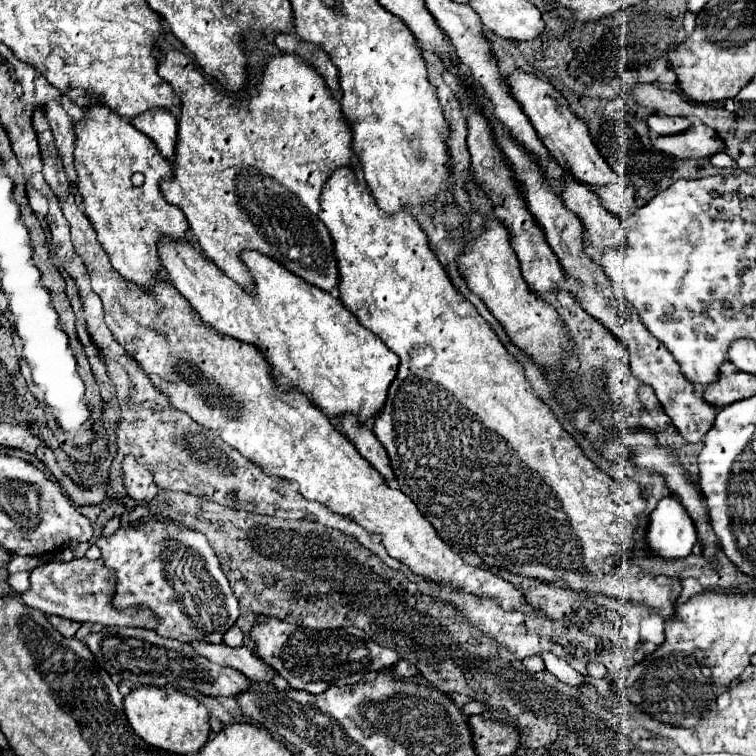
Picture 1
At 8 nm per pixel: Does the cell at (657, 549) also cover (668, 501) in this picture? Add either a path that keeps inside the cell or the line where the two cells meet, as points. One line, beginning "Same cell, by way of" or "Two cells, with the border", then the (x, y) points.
Same cell, by way of (663, 540)

